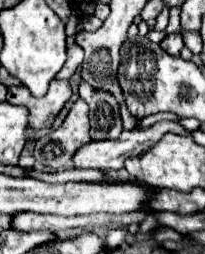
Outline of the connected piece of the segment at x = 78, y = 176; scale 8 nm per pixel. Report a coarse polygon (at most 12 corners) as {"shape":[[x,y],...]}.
{"shape":[[100,170],[28,172],[44,182],[100,182]]}

